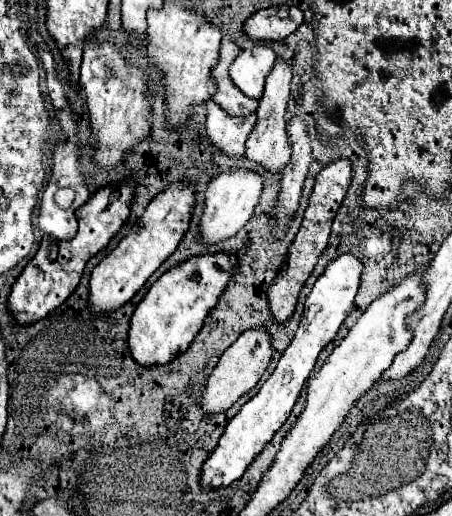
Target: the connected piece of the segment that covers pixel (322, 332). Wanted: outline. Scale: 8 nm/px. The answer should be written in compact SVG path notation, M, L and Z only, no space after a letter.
M342 255L336 261L332 261L326 267L324 275L314 283L308 299L304 301L304 317L300 321L300 327L292 343L280 357L274 373L266 379L262 389L248 403L244 403L242 409L228 421L218 441L218 447L204 461L200 471L202 489L230 487L234 481L238 481L248 469L248 465L256 459L256 455L270 443L272 435L284 425L302 391L304 381L308 379L308 375L316 365L320 351L334 339L342 321L348 317L352 309L352 301L358 291L360 273L362 273L362 263L354 255Z

